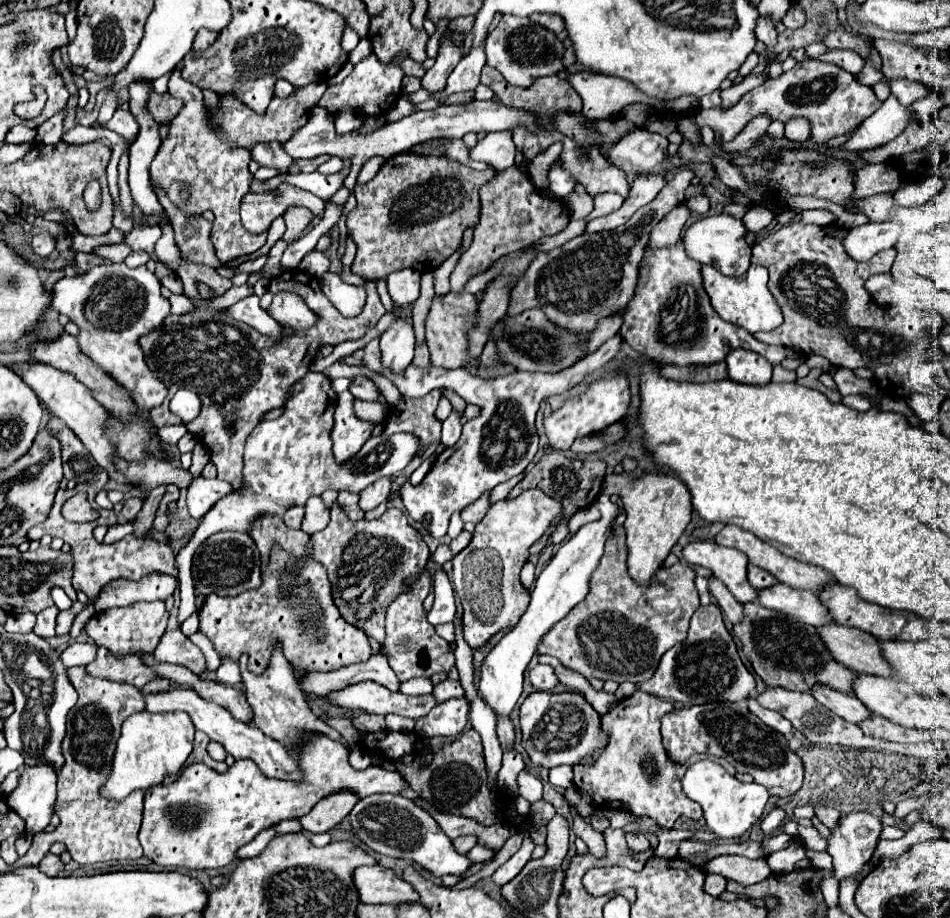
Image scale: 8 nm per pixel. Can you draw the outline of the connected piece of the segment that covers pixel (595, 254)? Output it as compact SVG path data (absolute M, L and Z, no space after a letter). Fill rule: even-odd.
M692 171L678 173L652 203L638 209L632 219L626 225L620 225L616 231L584 233L570 239L562 247L548 253L538 253L526 275L512 289L508 317L538 307L552 323L556 323L556 327L574 335L586 335L596 327L598 319L624 309L636 289L638 265L644 257L650 229L684 201L684 189L690 185L692 177Z

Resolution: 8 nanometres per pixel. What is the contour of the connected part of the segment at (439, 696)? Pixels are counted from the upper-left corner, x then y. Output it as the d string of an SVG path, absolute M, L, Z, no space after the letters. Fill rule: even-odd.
M446 679L442 683L438 683L432 691L436 703L444 703L448 699L460 699L464 697L464 689L460 687L460 681L452 681L452 679Z

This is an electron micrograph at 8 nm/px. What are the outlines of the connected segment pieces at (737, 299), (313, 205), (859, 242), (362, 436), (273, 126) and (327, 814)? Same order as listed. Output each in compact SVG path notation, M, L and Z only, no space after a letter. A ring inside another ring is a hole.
M702 265L702 283L704 291L710 297L710 303L714 311L720 315L720 319L740 325L750 333L756 331L772 331L782 323L782 313L770 295L766 281L768 281L768 269L762 265L750 265L748 271L740 277L726 277L720 271L716 271L710 265Z
M280 183L276 191L264 195L246 195L240 205L242 225L250 233L264 233L268 231L270 223L280 217L288 207L294 205L308 208L314 215L323 217L324 201L312 193L294 187L290 183Z
M886 221L868 222L860 227L852 227L846 231L844 249L856 261L868 261L878 251L894 247L902 233L900 223Z
M350 391L338 393L334 429L332 429L332 451L336 461L346 461L370 439L374 423L362 421L354 415L354 395Z
M312 83L312 85L306 85L306 87L294 87L294 93L288 95L286 99L272 97L268 111L264 115L256 115L256 111L252 111L250 107L240 102L234 93L230 93L220 95L220 107L216 107L216 109L206 107L206 113L208 113L210 125L214 127L214 131L222 139L228 139L228 143L232 143L236 147L252 149L254 145L262 143L262 141L264 143L266 141L284 143L286 139L290 139L292 133L306 123L310 109L318 105L324 91L326 91L326 83ZM232 95L235 97L232 97Z
M336 791L330 797L324 797L320 803L316 803L316 807L308 815L300 817L300 823L310 833L324 833L338 825L350 813L356 801L358 801L356 793Z

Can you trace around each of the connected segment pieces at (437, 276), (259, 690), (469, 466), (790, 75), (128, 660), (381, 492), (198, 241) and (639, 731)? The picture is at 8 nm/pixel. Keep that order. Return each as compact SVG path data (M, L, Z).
M462 245L456 249L454 255L450 255L450 257L436 269L436 273L434 273L434 287L436 287L436 293L438 293L438 295L444 295L444 293L450 291L450 273L452 273L456 261L460 259L460 255L462 255Z
M276 643L274 649L272 649L272 655L270 655L270 663L266 667L264 673L256 675L248 669L248 654L243 653L240 655L240 671L242 671L242 685L244 685L244 691L246 691L246 699L248 699L248 705L252 707L254 711L254 725L270 735L272 739L280 741L282 745L286 747L294 747L296 743L300 743L300 735L304 731L318 731L318 733L324 733L324 735L330 735L332 739L336 741L342 741L340 733L334 731L332 727L328 727L322 719L318 719L308 703L306 703L306 697L304 693L300 691L300 683L298 679L292 675L292 667L290 663L286 661L284 653L282 653L282 645Z
M616 333L598 351L594 351L592 355L580 359L572 367L558 373L516 371L496 379L480 379L476 377L476 373L466 373L462 369L452 369L452 371L438 369L438 367L418 369L410 365L402 377L388 375L388 379L408 399L424 397L432 389L452 387L466 403L474 403L482 409L478 419L472 419L462 427L462 435L456 441L456 445L444 449L436 457L432 471L422 479L418 487L410 489L410 483L402 485L400 497L410 517L414 521L420 521L424 513L430 513L432 523L426 527L428 533L434 537L444 537L454 511L462 511L464 507L472 505L486 491L492 491L498 483L504 483L514 475L522 475L538 451L534 417L542 399L566 393L574 385L582 383L586 377L594 375L620 351L620 345L622 345L622 335Z
M808 57L796 63L790 71L784 71L778 79L768 79L760 87L748 91L746 95L740 97L736 105L728 109L724 107L696 109L690 113L690 119L698 125L698 129L710 127L714 133L722 137L722 141L732 141L746 127L746 123L760 113L768 113L772 119L780 119L782 123L786 123L796 115L804 115L812 125L810 137L816 143L824 143L836 135L844 135L850 129L858 127L880 105L882 103L876 99L872 88L862 85L842 67Z
M98 647L96 659L86 665L86 671L92 677L112 679L118 683L132 683L138 689L142 689L144 683L156 677L156 673L148 669L136 655L116 657L112 655L112 651L104 651L104 647Z
M382 477L360 493L360 509L370 511L370 509L378 507L380 503L384 503L388 499L388 495L390 495L390 479Z
M156 191L160 205L164 207L174 233L176 233L176 245L182 253L182 259L188 259L190 263L200 263L200 265L208 265L214 271L222 267L220 259L216 259L216 251L210 243L210 227L212 223L208 223L202 215L198 217L186 217L182 211L178 211L168 197L164 195L164 191Z
M638 689L632 697L602 715L602 731L608 743L590 765L574 765L574 787L588 793L598 807L648 815L664 829L670 829L680 815L702 819L702 807L682 793L686 765L674 765L662 747L660 721L672 709L670 701Z

